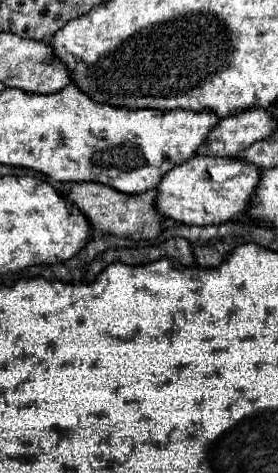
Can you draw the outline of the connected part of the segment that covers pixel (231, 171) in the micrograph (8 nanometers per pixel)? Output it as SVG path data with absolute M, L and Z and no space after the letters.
M193 156L183 164L171 168L157 186L155 210L169 220L183 224L223 224L233 216L247 212L247 202L255 182L259 182L259 170L247 166L247 162L235 162L235 158Z

